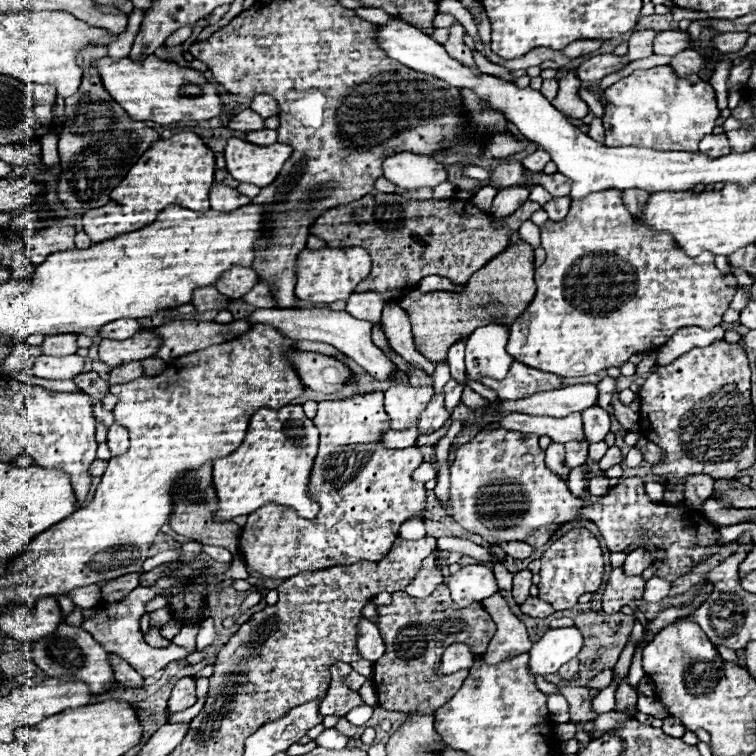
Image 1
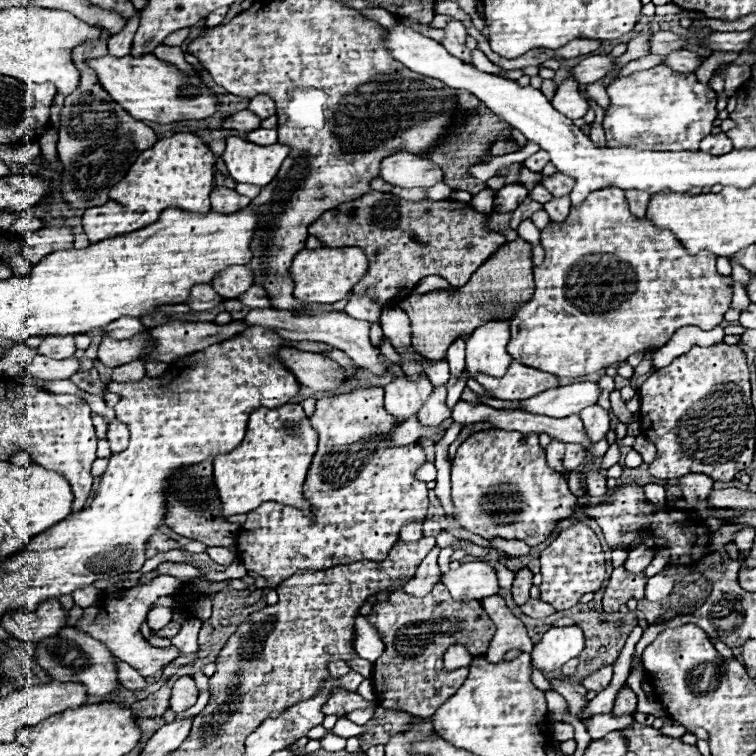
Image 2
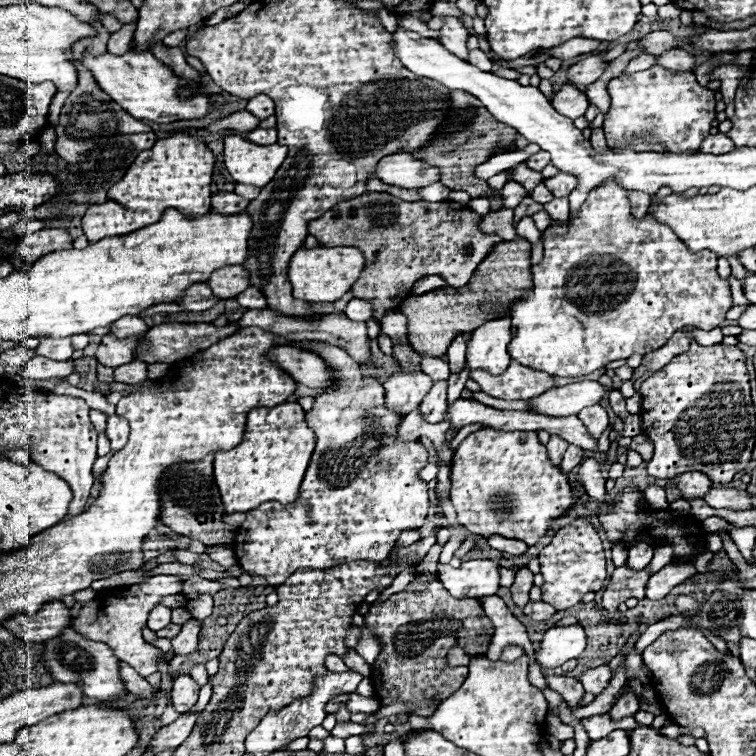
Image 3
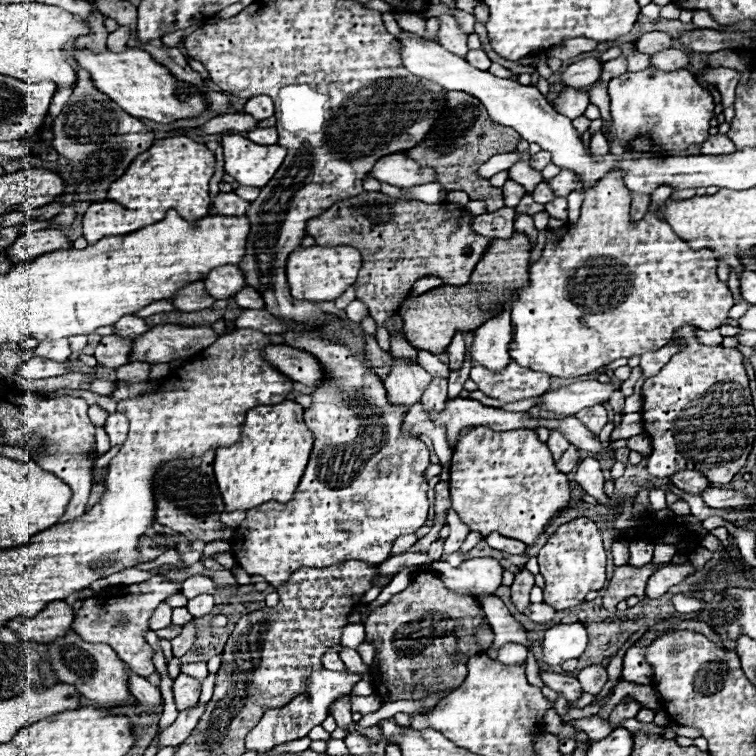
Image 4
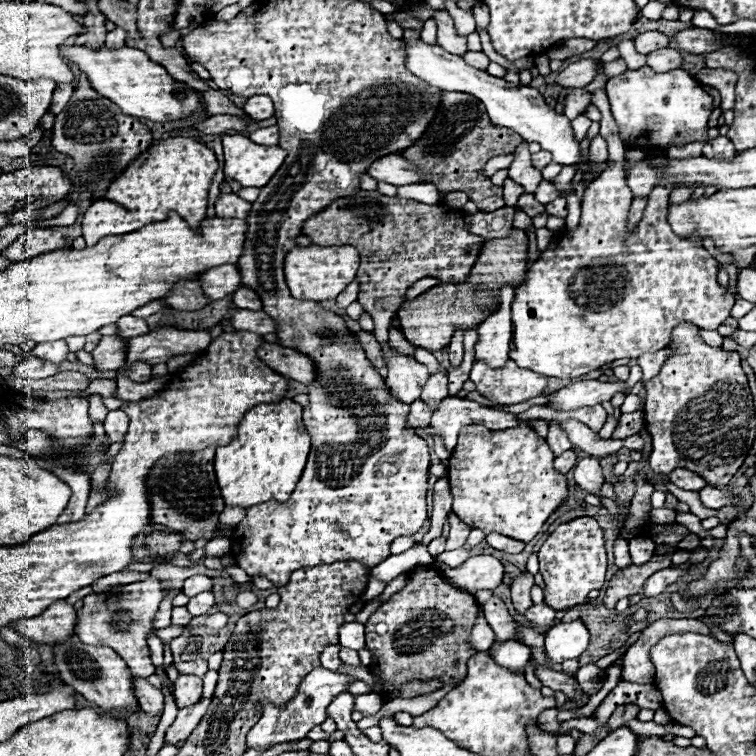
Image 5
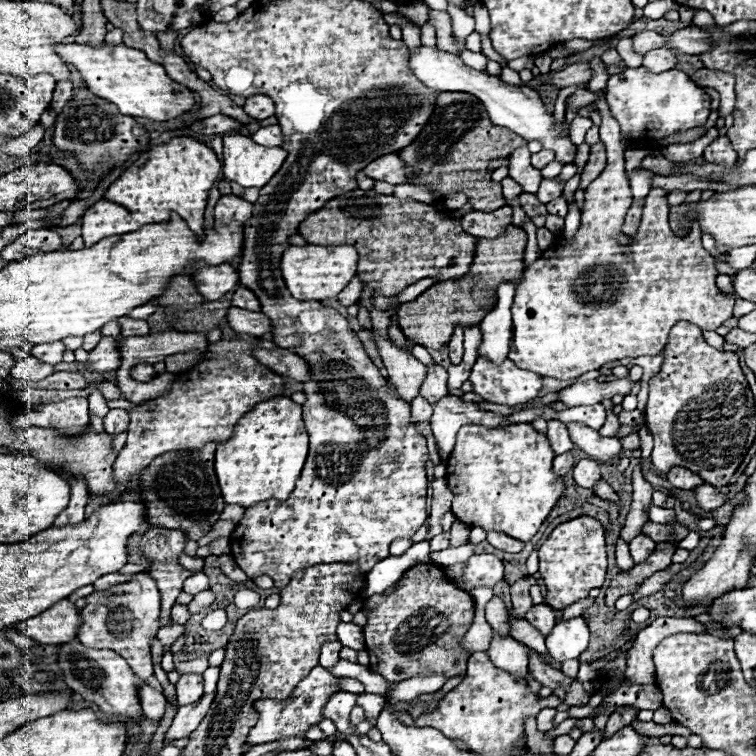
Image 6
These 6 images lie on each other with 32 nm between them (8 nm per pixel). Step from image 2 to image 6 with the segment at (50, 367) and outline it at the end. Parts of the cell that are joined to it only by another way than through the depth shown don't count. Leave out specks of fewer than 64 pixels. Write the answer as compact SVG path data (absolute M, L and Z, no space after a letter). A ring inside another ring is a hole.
M22 352L10 374L20 380L42 380L54 372L56 370L52 364L42 364L40 360L34 360L34 356L30 356L28 352Z

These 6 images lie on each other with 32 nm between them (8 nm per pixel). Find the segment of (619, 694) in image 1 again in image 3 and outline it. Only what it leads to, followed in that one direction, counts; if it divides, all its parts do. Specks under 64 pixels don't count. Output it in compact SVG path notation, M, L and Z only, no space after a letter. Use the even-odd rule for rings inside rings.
M622 692L616 704L610 710L612 720L620 720L624 716L634 716L638 712L638 698L634 692Z

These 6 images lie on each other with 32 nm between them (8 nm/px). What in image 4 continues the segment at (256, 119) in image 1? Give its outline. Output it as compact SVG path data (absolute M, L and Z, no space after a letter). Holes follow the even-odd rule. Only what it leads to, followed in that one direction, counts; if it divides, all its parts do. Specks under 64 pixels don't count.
M240 112L240 114L224 114L224 116L218 116L218 118L212 118L200 130L204 130L206 134L218 134L218 132L226 132L226 130L246 132L246 130L254 128L256 124L258 124L258 120L254 120L246 112Z

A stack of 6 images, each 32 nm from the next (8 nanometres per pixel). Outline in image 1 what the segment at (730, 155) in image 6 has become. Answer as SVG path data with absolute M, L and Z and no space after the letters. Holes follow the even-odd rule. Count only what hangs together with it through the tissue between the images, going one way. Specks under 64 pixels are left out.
M710 134L704 136L704 140L700 142L700 152L710 156L710 158L718 158L718 156L726 156L730 154L730 146L728 146L728 138L724 134Z

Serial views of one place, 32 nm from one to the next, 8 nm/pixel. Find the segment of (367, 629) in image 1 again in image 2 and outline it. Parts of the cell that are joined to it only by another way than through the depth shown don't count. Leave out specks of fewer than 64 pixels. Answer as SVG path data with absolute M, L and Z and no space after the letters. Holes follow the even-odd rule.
M366 616L356 618L356 652L368 662L376 662L384 652L384 642L378 636L378 630L366 620Z

